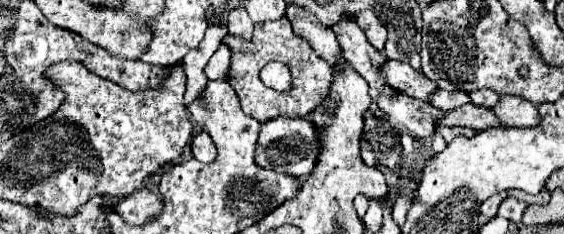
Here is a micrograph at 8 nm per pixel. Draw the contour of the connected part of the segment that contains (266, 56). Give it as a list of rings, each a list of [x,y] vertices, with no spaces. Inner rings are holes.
[[[286,17],[278,21],[266,21],[254,25],[254,37],[250,41],[242,37],[226,35],[222,43],[228,43],[232,47],[232,65],[228,73],[228,83],[238,93],[244,113],[254,119],[260,119],[260,123],[280,115],[306,117],[320,105],[324,95],[328,95],[328,87],[332,85],[332,75],[334,75],[332,67],[324,59],[320,59],[304,39],[300,39],[292,31],[292,25]],[[270,61],[280,61],[288,65],[292,75],[292,87],[288,91],[274,91],[260,81],[258,75],[262,67]]]

